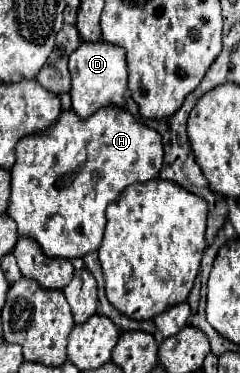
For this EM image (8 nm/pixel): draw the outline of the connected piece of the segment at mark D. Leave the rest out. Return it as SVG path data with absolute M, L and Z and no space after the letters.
M104 41L98 43L82 43L72 55L68 63L72 75L72 109L80 119L90 117L102 107L124 107L126 91L128 91L128 67L124 59L124 49L118 45L110 45Z

